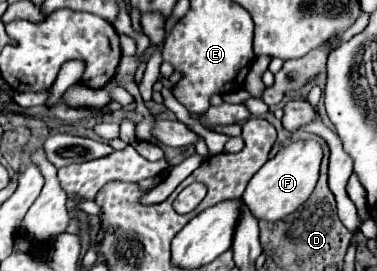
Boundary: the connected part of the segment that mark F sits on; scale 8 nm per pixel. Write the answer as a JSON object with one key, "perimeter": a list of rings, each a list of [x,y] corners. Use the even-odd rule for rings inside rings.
{"perimeter":[[[298,140],[288,146],[282,146],[280,152],[270,158],[248,182],[242,200],[258,220],[266,222],[276,222],[292,214],[302,202],[308,200],[312,194],[316,182],[318,182],[318,172],[320,172],[320,160],[322,160],[322,148],[316,140]]]}

